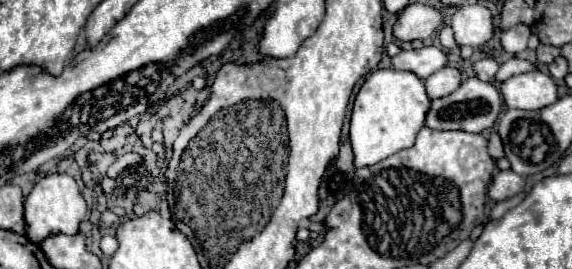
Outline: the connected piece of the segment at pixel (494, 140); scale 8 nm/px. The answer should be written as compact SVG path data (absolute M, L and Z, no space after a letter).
M494 132L494 134L490 134L490 138L488 138L488 152L490 152L490 156L492 156L494 160L498 160L498 158L502 158L502 156L504 156L502 142L500 142L500 138L498 138L498 134L496 134L496 132Z

